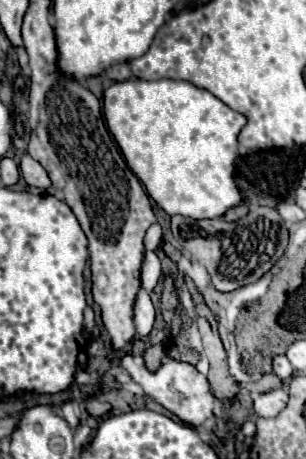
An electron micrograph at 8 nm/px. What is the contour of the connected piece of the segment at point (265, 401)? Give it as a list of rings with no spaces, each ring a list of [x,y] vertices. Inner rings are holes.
[[[282,388],[264,392],[264,394],[256,394],[254,396],[254,412],[258,416],[270,418],[270,416],[276,416],[286,406],[286,402],[288,402],[288,394]]]

